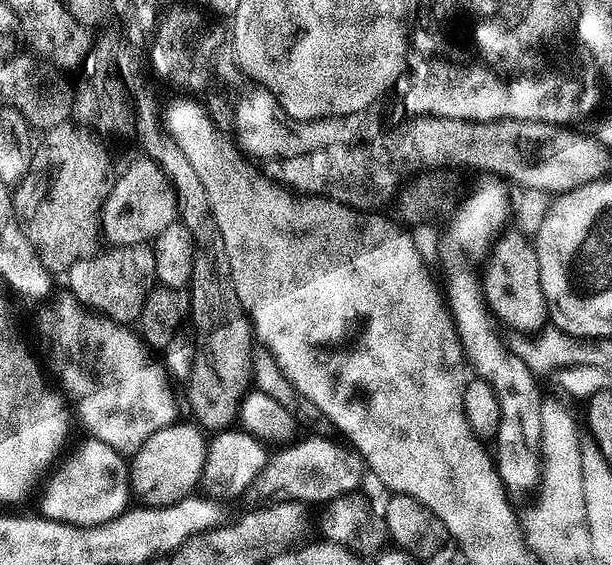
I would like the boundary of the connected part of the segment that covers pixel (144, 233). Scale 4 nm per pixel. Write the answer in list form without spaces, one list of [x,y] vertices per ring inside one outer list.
[[[136,158],[108,188],[101,204],[99,231],[105,234],[106,244],[115,247],[136,247],[148,244],[161,235],[178,218],[177,193],[168,176],[153,160]]]

